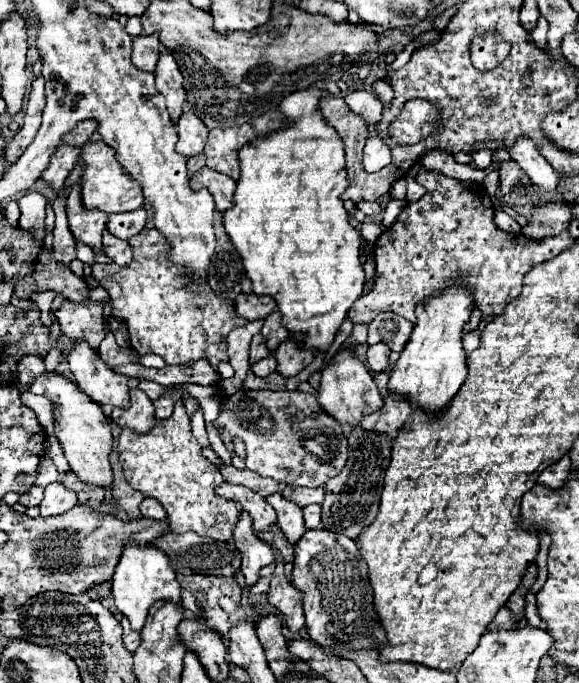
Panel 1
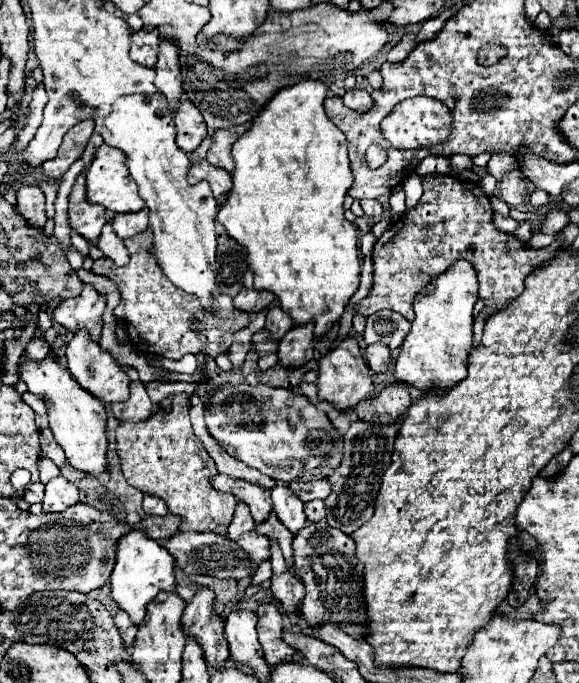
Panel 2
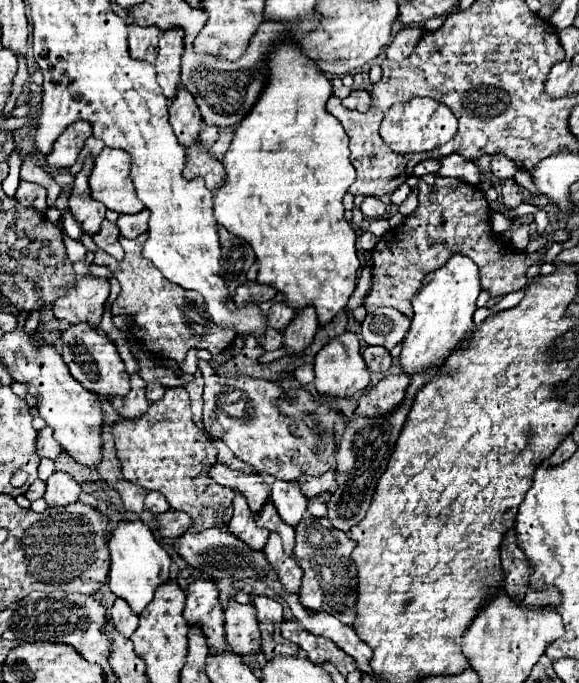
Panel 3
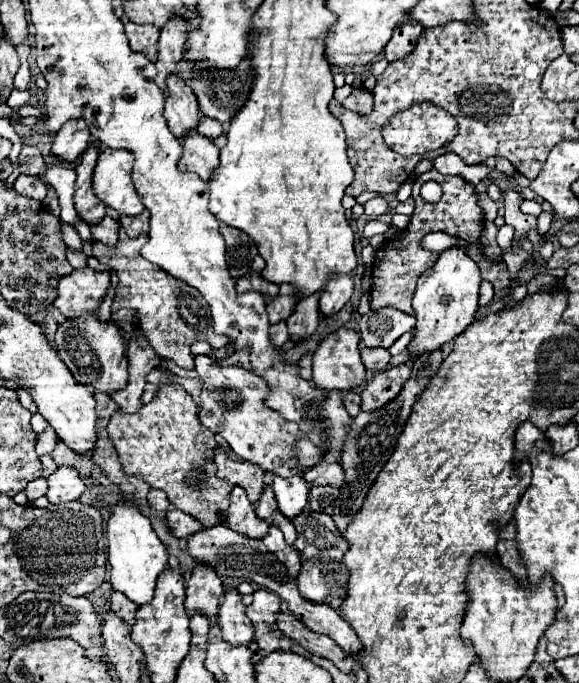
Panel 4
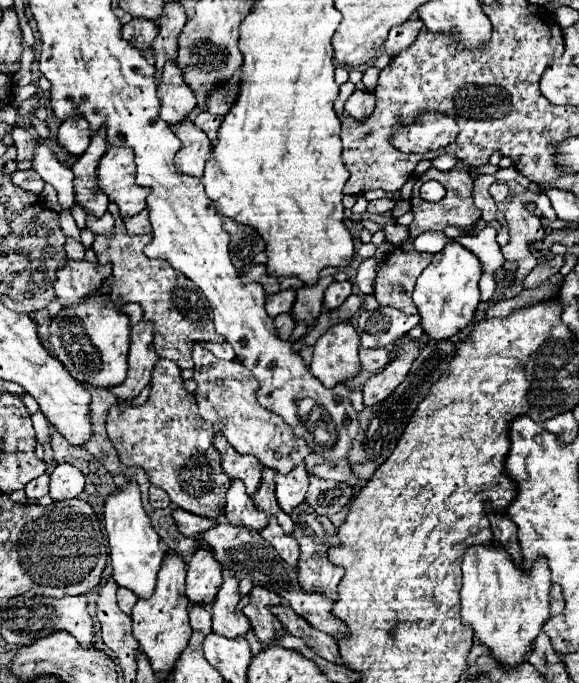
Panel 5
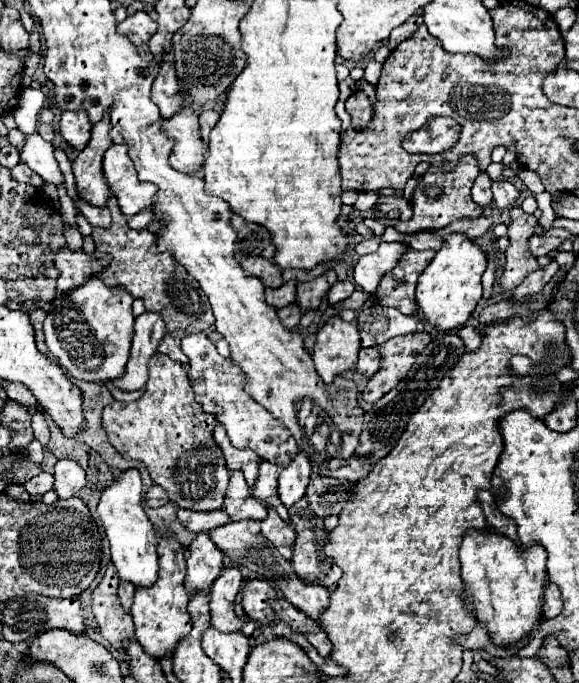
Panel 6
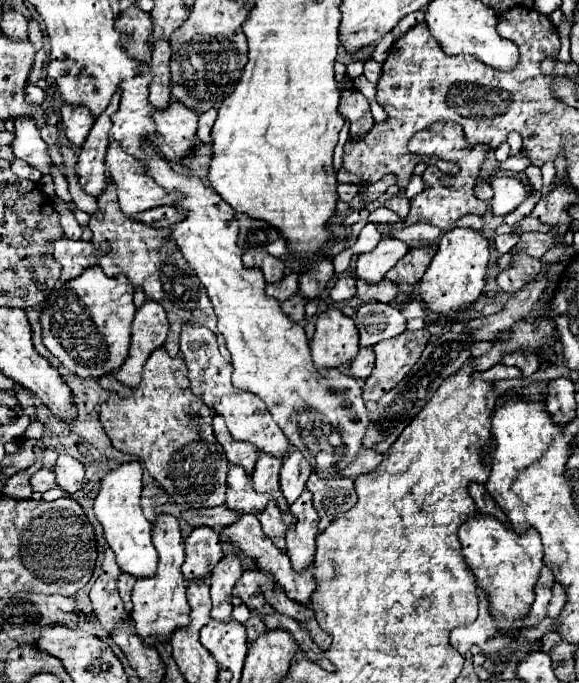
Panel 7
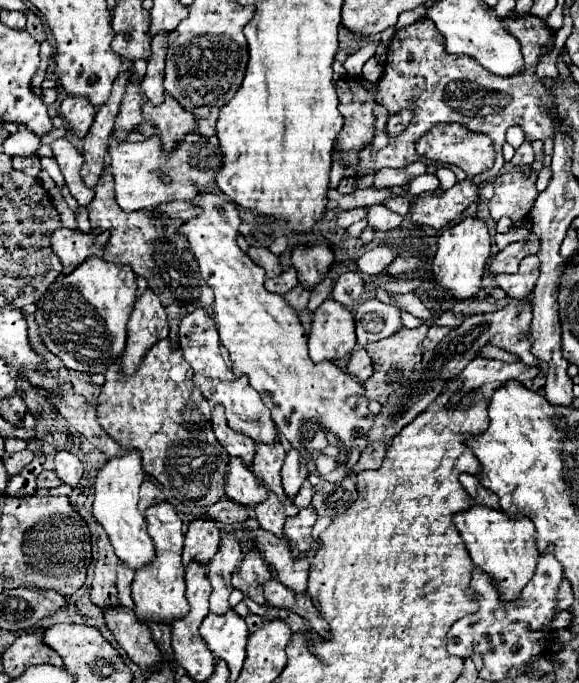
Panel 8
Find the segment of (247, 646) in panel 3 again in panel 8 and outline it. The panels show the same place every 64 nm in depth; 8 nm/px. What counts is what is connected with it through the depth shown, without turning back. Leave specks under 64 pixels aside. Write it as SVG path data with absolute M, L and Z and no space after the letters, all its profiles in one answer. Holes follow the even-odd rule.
M224 534L220 552L208 564L208 580L212 584L210 610L214 614L226 614L230 610L228 604L228 596L232 592L230 578L240 568L240 562L242 562L242 552L238 540L234 540L232 534Z

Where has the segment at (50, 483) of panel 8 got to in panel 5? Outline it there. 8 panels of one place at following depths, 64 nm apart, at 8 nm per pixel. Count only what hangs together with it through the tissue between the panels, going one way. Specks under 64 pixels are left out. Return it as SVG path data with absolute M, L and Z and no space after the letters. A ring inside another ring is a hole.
M48 474L38 476L36 480L32 480L30 484L26 484L24 490L26 490L26 496L28 496L30 500L38 500L38 498L46 496L46 494L48 494Z

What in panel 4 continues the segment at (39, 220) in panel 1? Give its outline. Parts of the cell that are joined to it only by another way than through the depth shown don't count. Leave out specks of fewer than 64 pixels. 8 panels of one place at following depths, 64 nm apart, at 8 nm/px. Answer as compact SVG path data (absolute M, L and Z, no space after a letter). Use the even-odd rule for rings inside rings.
M20 174L18 180L14 182L14 190L22 196L28 196L28 198L34 198L38 202L42 202L46 198L46 184L42 180L38 180L36 176L26 176L26 174Z

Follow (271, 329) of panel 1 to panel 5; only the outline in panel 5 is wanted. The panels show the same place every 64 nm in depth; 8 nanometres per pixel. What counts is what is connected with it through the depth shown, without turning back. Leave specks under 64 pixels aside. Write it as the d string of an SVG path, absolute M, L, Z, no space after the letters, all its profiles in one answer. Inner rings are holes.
M284 290L284 292L278 292L278 294L266 296L266 312L268 312L268 316L276 318L278 314L290 312L294 300L296 300L296 292L294 290Z

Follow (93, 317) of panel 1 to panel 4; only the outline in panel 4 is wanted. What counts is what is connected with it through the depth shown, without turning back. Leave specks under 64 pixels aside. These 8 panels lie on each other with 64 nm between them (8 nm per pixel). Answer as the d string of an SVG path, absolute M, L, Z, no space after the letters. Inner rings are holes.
M90 268L74 270L70 276L62 278L58 284L58 298L54 306L62 316L76 318L86 312L96 314L110 286L108 272L94 272Z

